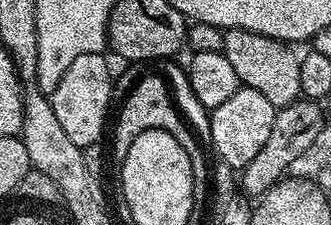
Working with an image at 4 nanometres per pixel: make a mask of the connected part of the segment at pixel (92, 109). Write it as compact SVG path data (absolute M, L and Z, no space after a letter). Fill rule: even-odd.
M104 53L78 55L78 59L66 67L66 75L58 79L58 87L50 94L54 115L58 115L58 123L66 130L66 139L85 151L91 150L91 145L103 135L108 104L112 101L112 73L106 58Z

